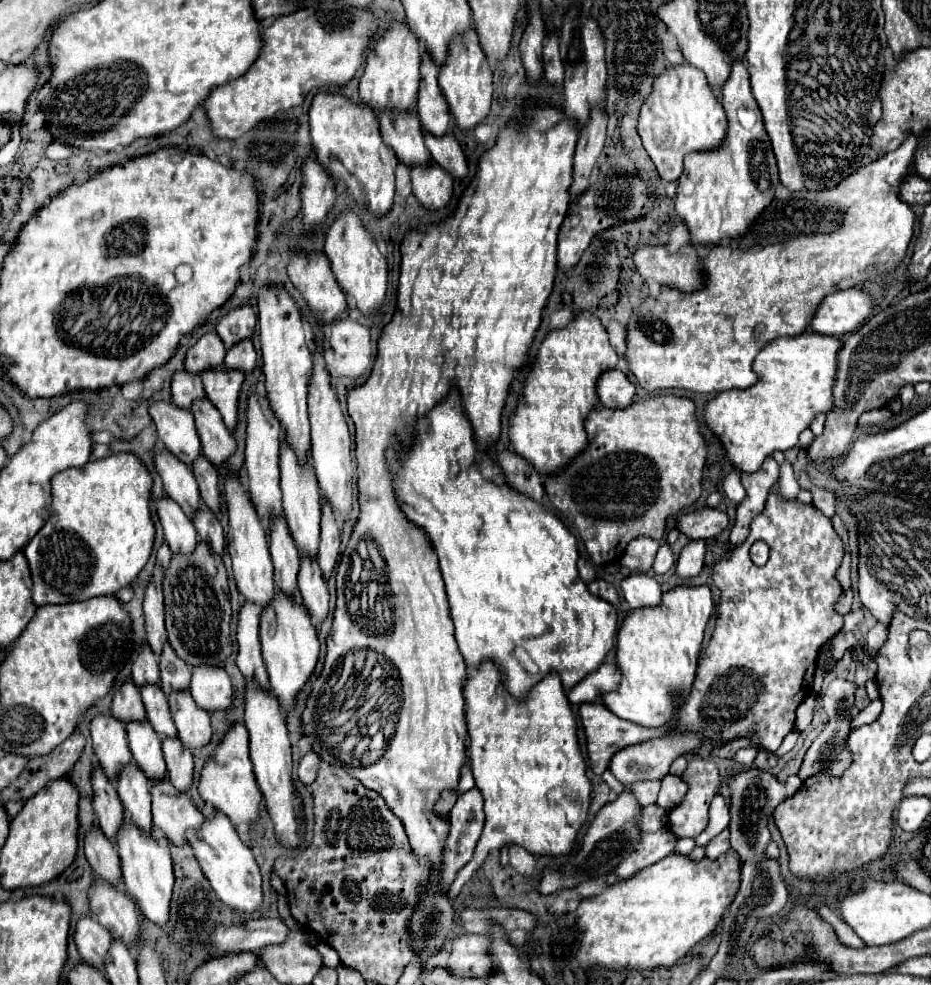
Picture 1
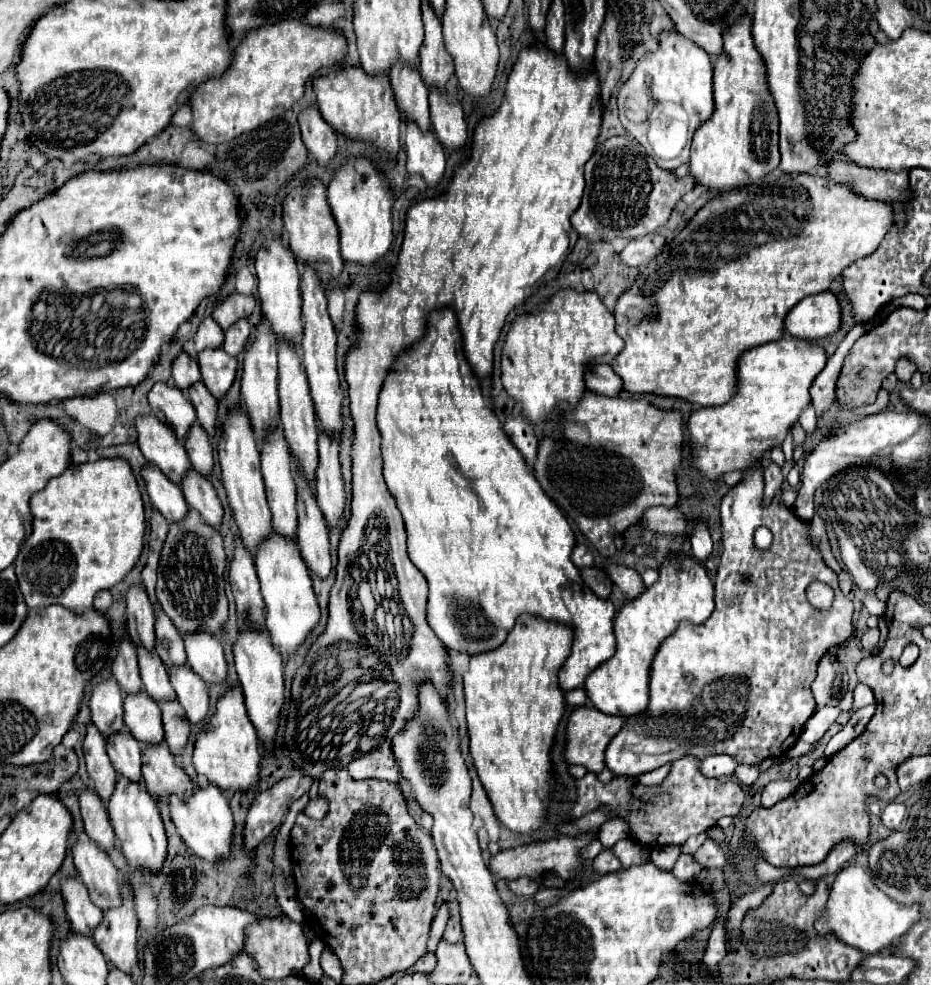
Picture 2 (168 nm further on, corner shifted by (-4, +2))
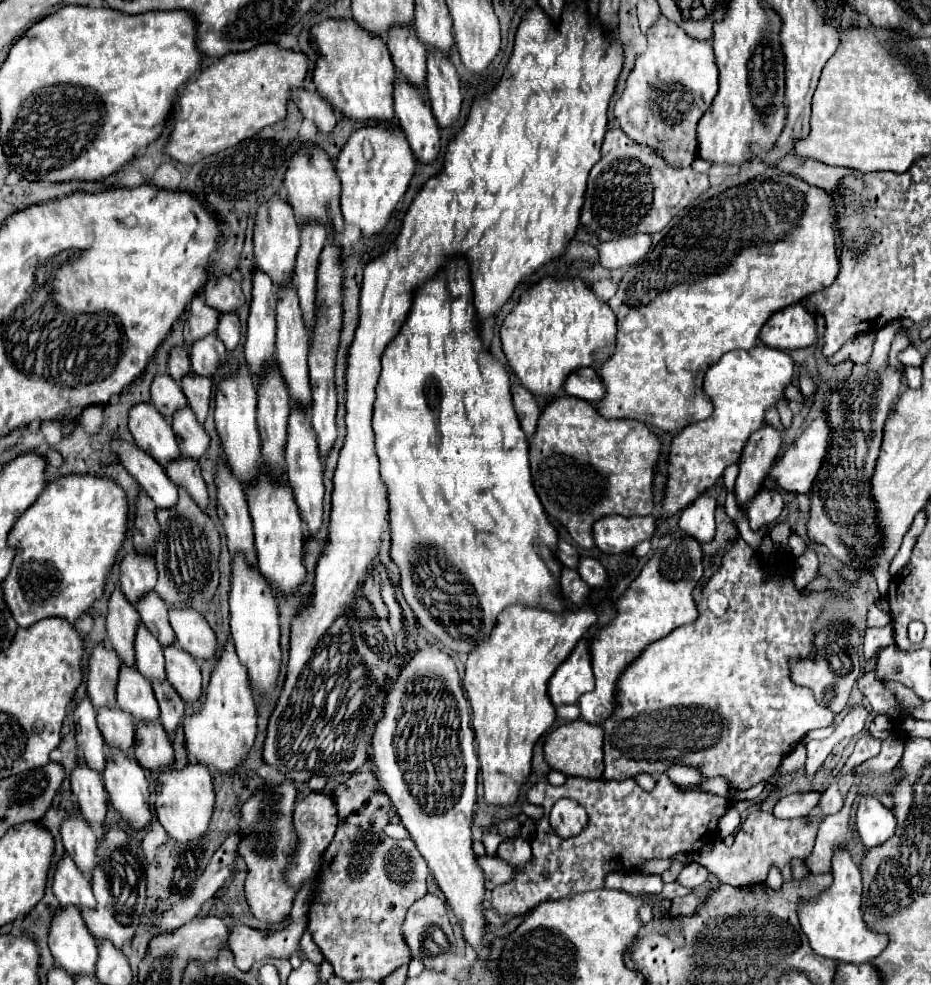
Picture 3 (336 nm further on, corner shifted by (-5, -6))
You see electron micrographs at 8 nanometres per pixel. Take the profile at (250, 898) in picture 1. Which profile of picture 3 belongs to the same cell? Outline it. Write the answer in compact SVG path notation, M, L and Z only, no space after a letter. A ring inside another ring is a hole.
M188 763L184 769L168 769L160 773L156 783L154 811L160 825L168 831L172 839L180 843L190 843L206 835L214 813L214 803L216 803L214 797L216 793L208 767L202 767L200 763Z

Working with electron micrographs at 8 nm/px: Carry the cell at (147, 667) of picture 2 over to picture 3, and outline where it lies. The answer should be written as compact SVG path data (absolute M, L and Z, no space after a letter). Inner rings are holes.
M138 625L136 631L136 669L148 679L148 681L166 681L166 669L164 669L164 649L156 643L156 639Z

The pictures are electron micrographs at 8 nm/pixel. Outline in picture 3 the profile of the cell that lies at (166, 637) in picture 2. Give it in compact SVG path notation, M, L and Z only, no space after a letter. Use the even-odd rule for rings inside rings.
M154 591L146 595L146 599L142 599L142 603L136 609L146 629L158 639L162 647L170 647L176 643L174 631L170 629L170 621L168 621L168 607L166 603L162 603L162 599L158 599Z

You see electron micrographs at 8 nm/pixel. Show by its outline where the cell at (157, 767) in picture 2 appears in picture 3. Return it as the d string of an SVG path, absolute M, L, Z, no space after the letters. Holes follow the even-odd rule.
M154 723L154 727L136 727L136 735L138 743L134 745L134 757L138 759L140 767L158 773L174 765L172 743L166 737L166 731L162 731L160 723Z

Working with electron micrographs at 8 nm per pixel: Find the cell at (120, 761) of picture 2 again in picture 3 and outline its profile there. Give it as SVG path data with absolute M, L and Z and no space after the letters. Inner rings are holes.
M102 709L98 711L98 729L102 731L102 737L110 749L120 749L124 753L130 753L134 749L134 719L126 715L122 709Z

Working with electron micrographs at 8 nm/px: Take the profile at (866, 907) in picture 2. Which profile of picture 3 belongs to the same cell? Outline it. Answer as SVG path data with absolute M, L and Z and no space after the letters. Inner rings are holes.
M838 849L832 859L832 885L816 899L800 907L800 923L810 941L810 947L834 961L842 963L872 963L888 945L888 935L866 927L862 917L862 875L846 849Z

